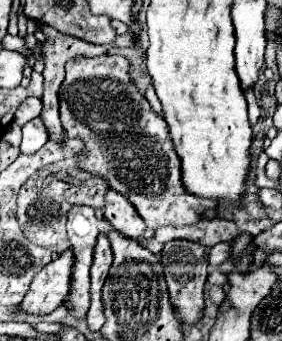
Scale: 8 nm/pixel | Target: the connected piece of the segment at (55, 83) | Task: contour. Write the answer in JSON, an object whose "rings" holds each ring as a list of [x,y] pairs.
{"rings":[[[42,25],[42,31],[48,35],[48,43],[44,45],[44,95],[42,95],[42,103],[44,103],[44,109],[42,109],[42,121],[44,125],[48,127],[48,133],[50,133],[50,139],[56,141],[56,143],[62,143],[64,141],[64,129],[60,127],[60,113],[58,113],[58,89],[62,85],[62,79],[64,79],[64,65],[68,59],[74,59],[74,57],[94,57],[94,55],[102,55],[102,53],[108,53],[110,49],[114,47],[136,47],[136,37],[132,37],[132,31],[120,35],[112,45],[92,45],[92,43],[86,43],[86,41],[80,41],[76,37],[68,37],[68,35],[62,35],[58,33],[56,29],[48,27],[48,25]]]}

